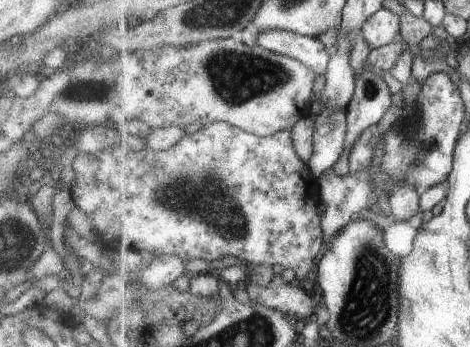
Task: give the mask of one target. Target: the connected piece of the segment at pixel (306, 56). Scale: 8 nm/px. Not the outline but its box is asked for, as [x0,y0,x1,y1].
[256,29,332,75]

